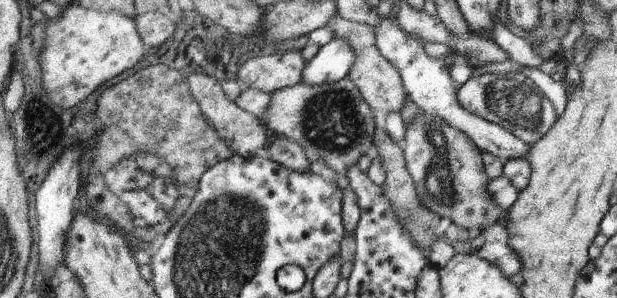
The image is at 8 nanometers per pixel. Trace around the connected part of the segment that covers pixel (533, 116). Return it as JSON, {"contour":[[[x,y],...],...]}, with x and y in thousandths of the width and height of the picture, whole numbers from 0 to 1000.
{"contour":[[[846,245],[781,248],[760,262],[741,309],[749,362],[815,423],[823,443],[843,463],[856,487],[875,477],[878,456],[891,436],[901,403],[898,349],[865,282],[862,265]]]}

